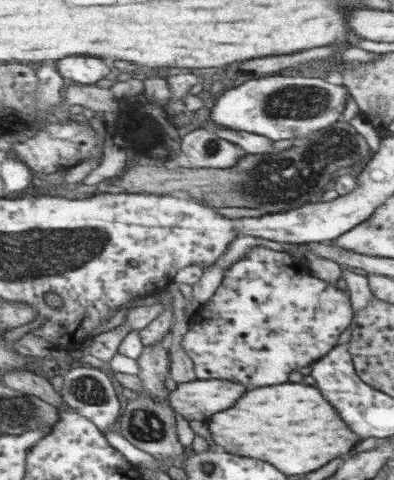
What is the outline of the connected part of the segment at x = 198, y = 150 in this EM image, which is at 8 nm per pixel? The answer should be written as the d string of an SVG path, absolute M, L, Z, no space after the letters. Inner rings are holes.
M197 128L189 132L182 137L183 153L200 168L232 168L247 155L244 148L224 139L216 131Z

